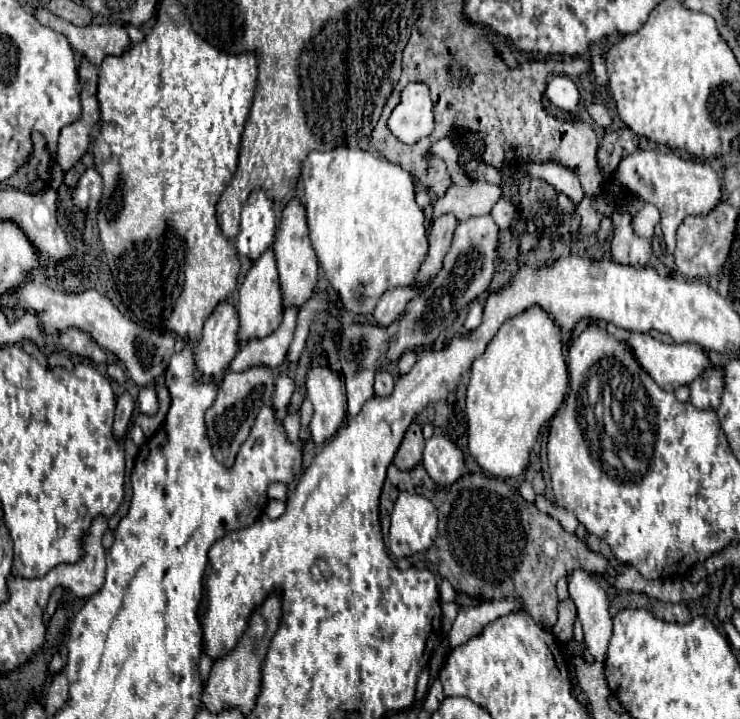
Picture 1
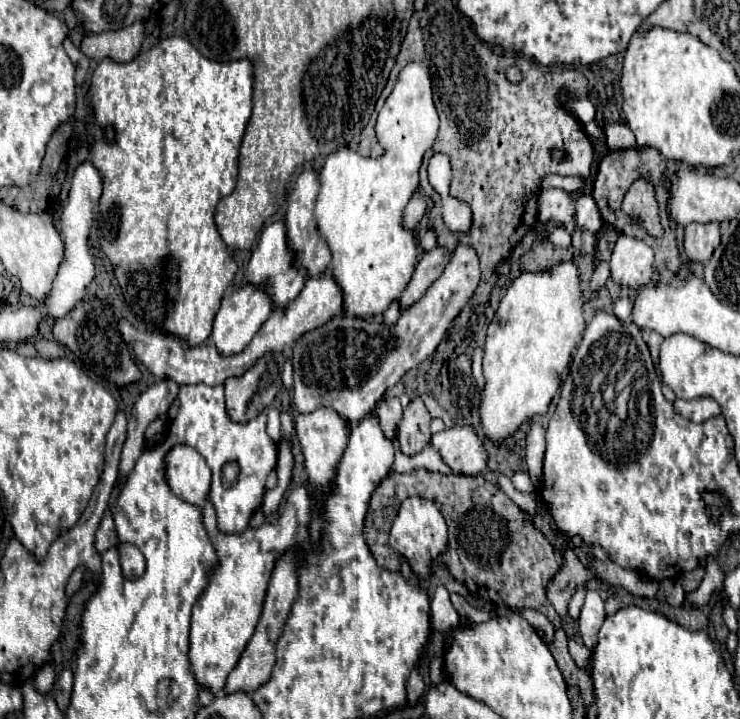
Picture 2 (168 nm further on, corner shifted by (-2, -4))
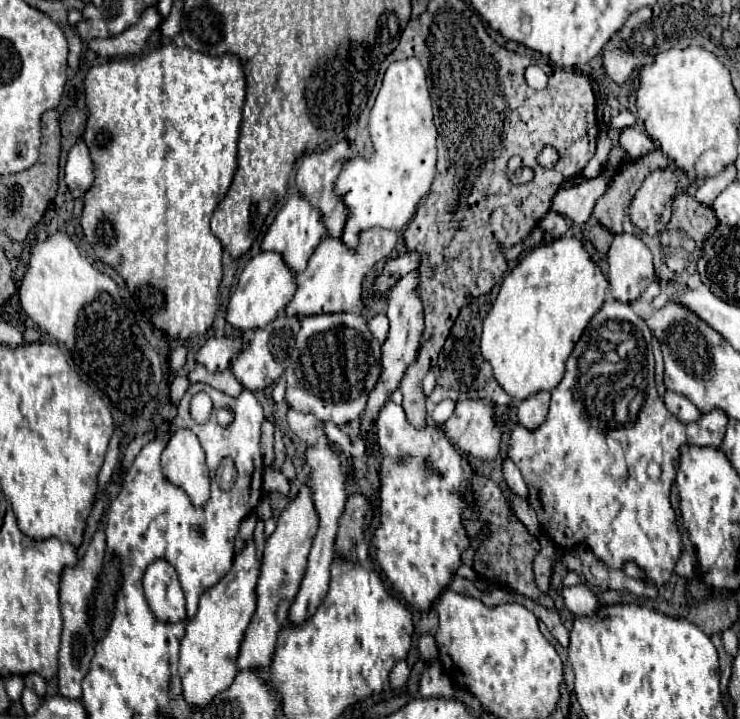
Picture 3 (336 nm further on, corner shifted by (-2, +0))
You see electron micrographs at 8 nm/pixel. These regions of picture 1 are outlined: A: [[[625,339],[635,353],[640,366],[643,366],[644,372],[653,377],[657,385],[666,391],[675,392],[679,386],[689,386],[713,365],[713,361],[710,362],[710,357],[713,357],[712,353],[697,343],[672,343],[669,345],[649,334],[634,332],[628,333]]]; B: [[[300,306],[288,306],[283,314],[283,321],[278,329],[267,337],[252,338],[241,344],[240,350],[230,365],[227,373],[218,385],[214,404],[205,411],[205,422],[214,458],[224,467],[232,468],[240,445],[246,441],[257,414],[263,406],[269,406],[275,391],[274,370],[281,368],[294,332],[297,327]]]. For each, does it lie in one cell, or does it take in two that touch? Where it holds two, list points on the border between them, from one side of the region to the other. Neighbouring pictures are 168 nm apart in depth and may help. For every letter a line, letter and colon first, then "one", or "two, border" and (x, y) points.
A: one
B: two, border (273, 370), (268, 365), (259, 364), (237, 372), (227, 372)

